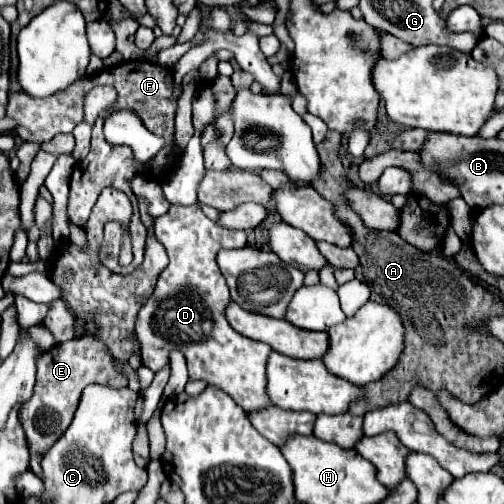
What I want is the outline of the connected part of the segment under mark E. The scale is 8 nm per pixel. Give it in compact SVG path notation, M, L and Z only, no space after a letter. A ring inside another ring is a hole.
M81 336L71 342L53 346L39 358L35 396L23 404L19 414L31 454L33 452L43 454L43 450L47 450L55 442L55 438L59 438L69 428L81 392L89 384L107 384L111 388L127 386L127 376L115 366L111 352L101 340L91 336Z

